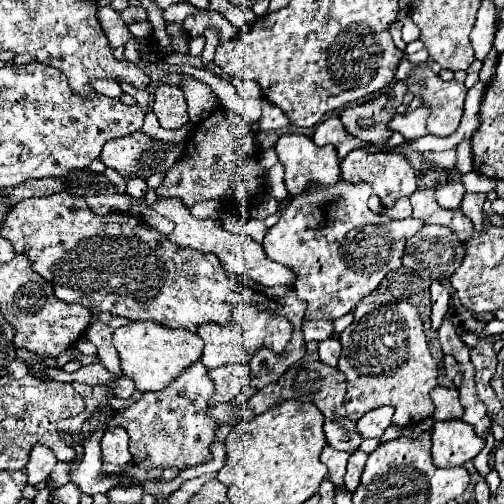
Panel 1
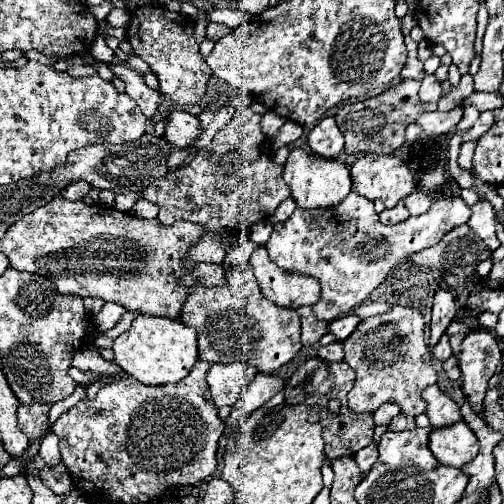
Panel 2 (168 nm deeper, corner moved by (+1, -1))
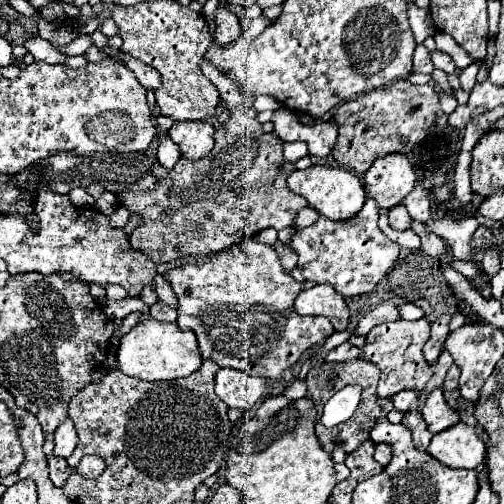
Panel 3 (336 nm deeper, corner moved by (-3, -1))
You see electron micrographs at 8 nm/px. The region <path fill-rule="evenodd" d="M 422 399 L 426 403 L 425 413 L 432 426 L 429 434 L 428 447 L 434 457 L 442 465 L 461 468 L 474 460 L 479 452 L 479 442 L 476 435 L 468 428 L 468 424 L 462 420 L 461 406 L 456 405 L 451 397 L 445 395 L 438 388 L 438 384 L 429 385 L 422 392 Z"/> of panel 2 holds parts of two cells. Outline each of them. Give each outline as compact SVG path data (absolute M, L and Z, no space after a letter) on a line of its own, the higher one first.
M438 384L429 385L422 392L426 403L425 413L430 421L431 429L449 427L462 420L461 406L456 405L451 397L438 388Z
M463 420L449 427L431 429L428 447L442 465L461 468L479 452L476 435Z

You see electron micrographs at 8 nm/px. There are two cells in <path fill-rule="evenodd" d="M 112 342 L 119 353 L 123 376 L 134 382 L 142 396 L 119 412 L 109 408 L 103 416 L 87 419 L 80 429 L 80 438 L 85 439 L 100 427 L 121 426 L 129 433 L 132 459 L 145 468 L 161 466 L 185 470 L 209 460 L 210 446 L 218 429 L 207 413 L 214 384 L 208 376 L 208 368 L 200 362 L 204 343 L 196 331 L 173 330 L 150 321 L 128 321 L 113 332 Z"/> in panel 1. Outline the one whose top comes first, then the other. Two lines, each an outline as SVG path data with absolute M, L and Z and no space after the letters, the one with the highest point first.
M128 321L117 328L112 342L119 353L123 376L134 382L135 389L142 392L159 391L174 380L181 371L200 361L204 343L194 330L166 328L150 321Z
M200 361L181 371L174 380L159 391L142 392L140 399L128 408L115 412L109 408L103 416L91 417L83 424L81 439L93 430L121 426L129 433L129 450L132 459L145 468L161 466L182 470L198 467L210 459L210 446L218 427L208 416L208 400L214 394L214 384L208 376L208 368Z

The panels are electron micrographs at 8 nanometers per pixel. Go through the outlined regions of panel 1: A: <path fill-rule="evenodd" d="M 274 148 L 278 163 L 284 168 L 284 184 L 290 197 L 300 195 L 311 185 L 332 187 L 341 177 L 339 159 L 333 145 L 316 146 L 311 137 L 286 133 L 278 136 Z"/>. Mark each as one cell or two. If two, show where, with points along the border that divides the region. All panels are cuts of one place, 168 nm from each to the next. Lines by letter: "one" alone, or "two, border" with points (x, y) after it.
A: one

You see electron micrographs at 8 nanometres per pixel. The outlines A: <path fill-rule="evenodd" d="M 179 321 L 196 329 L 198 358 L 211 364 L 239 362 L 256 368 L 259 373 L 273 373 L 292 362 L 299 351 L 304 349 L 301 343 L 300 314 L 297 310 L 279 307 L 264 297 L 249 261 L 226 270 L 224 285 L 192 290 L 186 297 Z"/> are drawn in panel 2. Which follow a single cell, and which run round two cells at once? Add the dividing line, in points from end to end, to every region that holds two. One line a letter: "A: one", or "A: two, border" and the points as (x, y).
A: one

